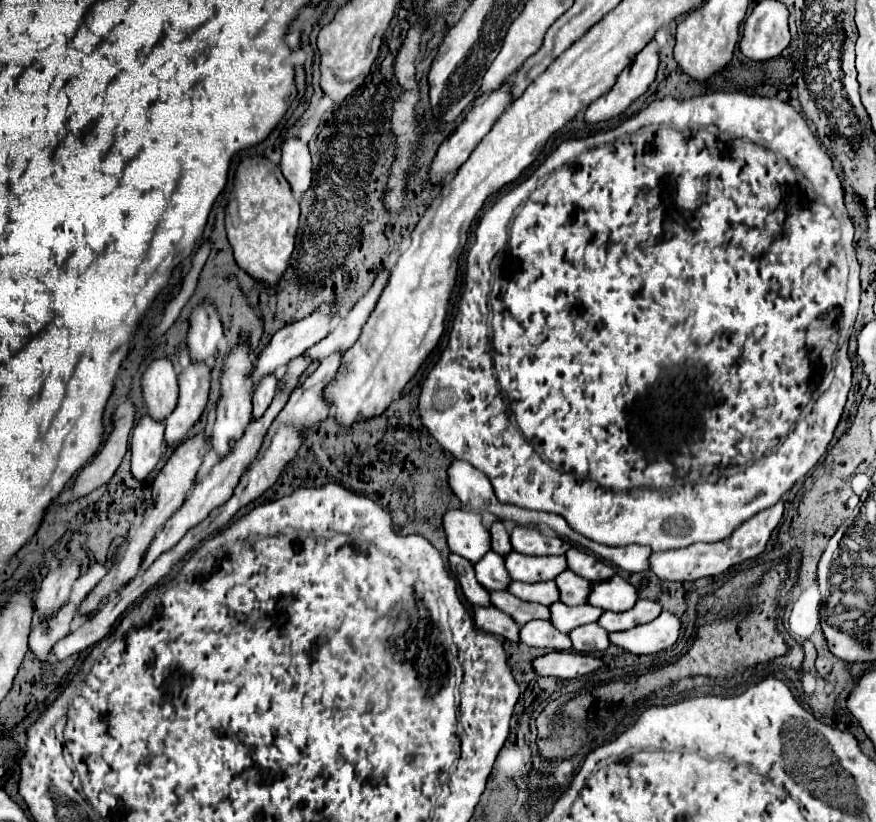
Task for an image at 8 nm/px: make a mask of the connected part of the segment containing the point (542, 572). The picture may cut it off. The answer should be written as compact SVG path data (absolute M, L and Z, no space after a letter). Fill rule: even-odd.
M510 552L504 560L512 580L520 580L520 582L556 580L556 576L568 568L564 556L534 556L532 558L532 556L520 556L518 552Z

